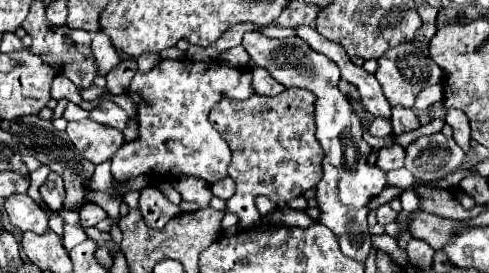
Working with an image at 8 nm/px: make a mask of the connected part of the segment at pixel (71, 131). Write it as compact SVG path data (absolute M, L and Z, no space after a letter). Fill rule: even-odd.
M82 119L76 123L68 123L66 133L74 147L94 165L112 159L112 155L124 143L124 137L114 127L104 127L96 121Z

